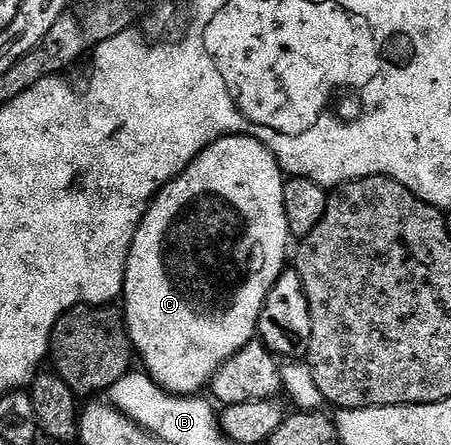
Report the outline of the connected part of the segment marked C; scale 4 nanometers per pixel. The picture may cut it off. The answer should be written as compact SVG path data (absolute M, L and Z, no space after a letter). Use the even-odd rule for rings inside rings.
M232 134L226 138L215 140L207 149L201 153L186 170L174 178L166 186L162 186L153 198L149 210L143 216L139 228L133 237L133 243L127 256L125 265L125 293L123 295L123 317L125 329L129 331L129 341L138 359L145 361L144 373L148 374L157 385L169 394L178 396L197 396L202 393L201 389L212 383L219 368L231 356L235 356L245 347L248 342L254 341L257 333L257 321L263 312L263 304L267 300L267 292L279 280L279 276L287 269L285 257L290 257L291 235L287 224L287 212L283 208L283 188L287 178L281 166L275 160L272 152L259 140L249 138L246 134Z

